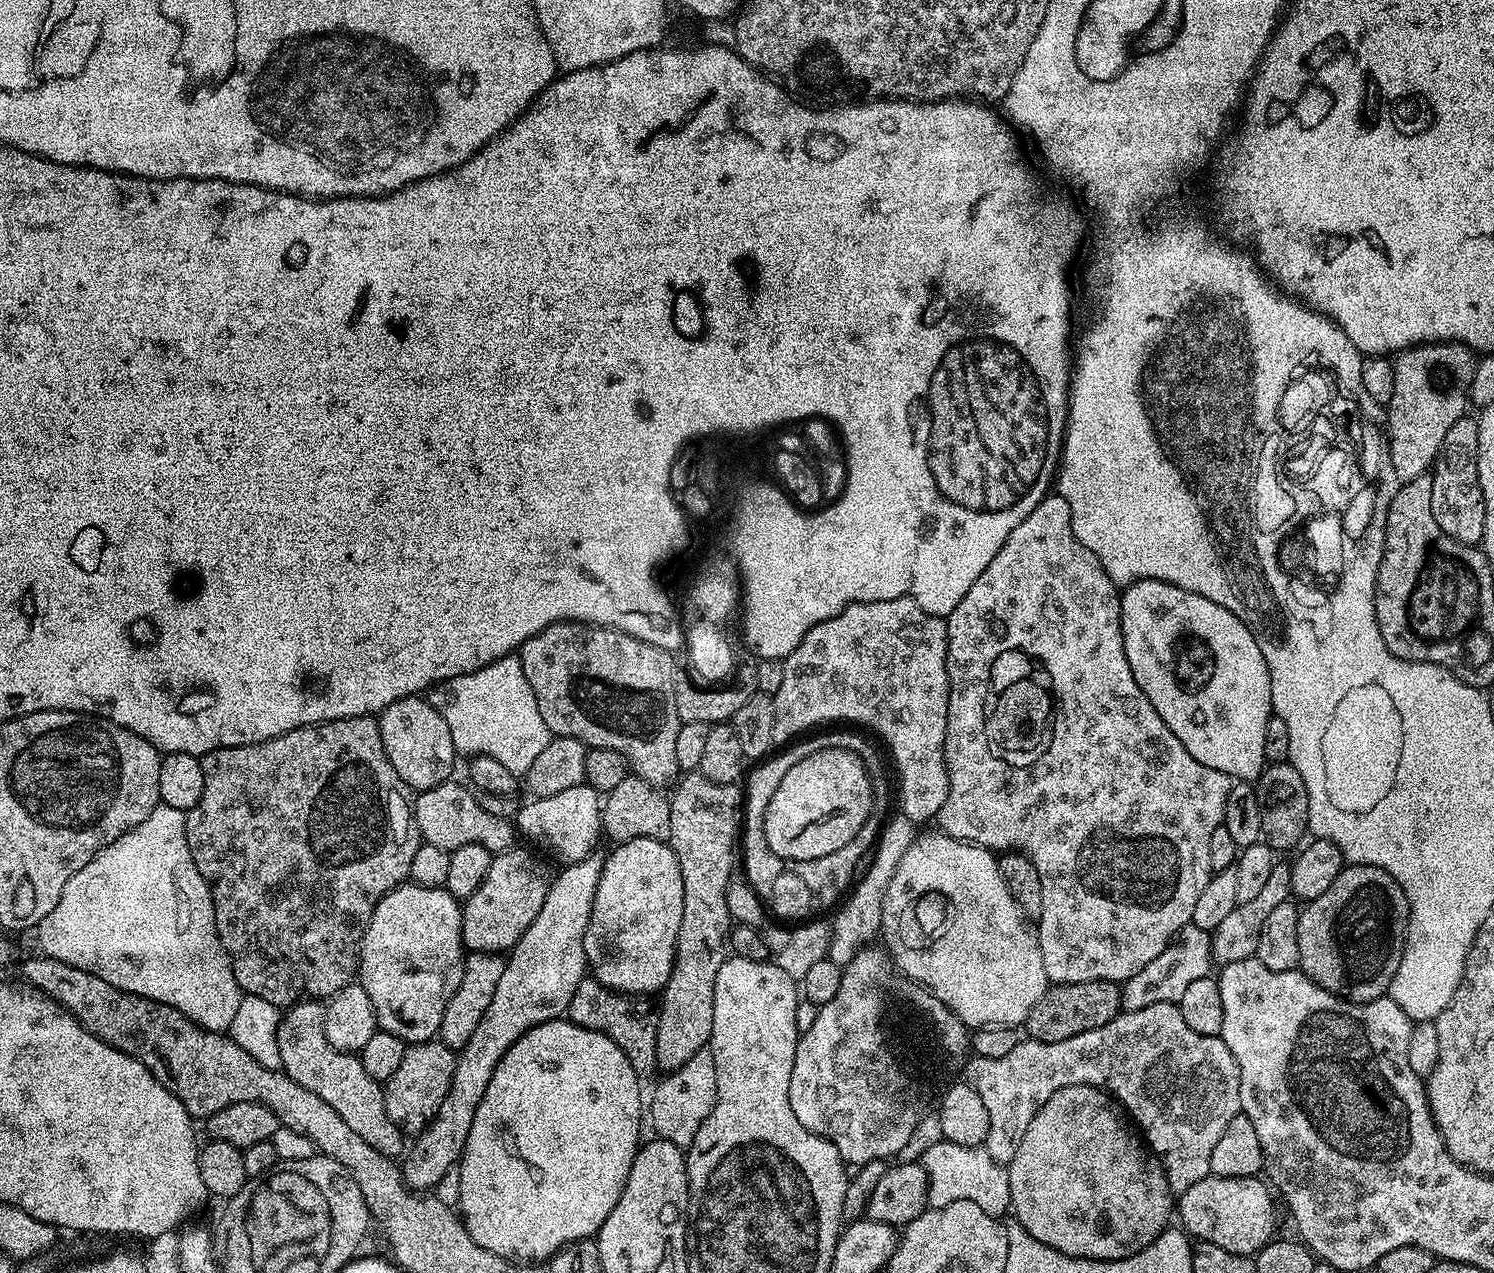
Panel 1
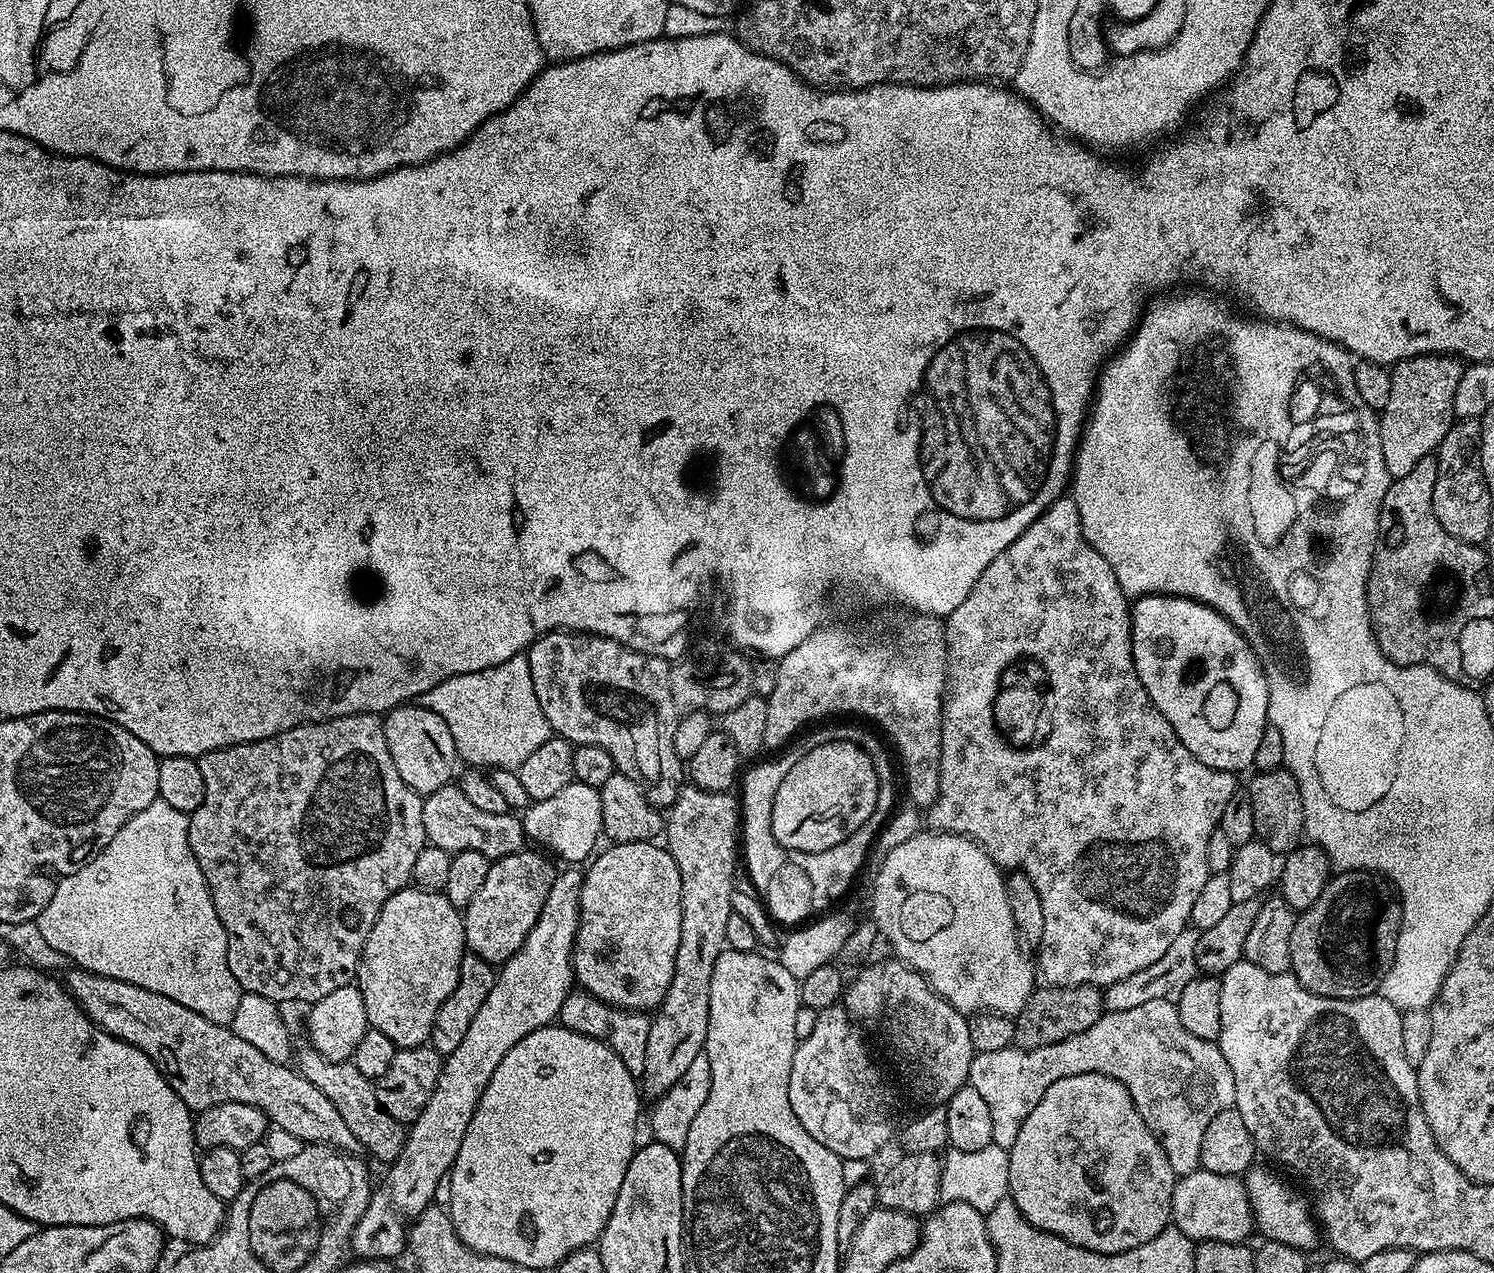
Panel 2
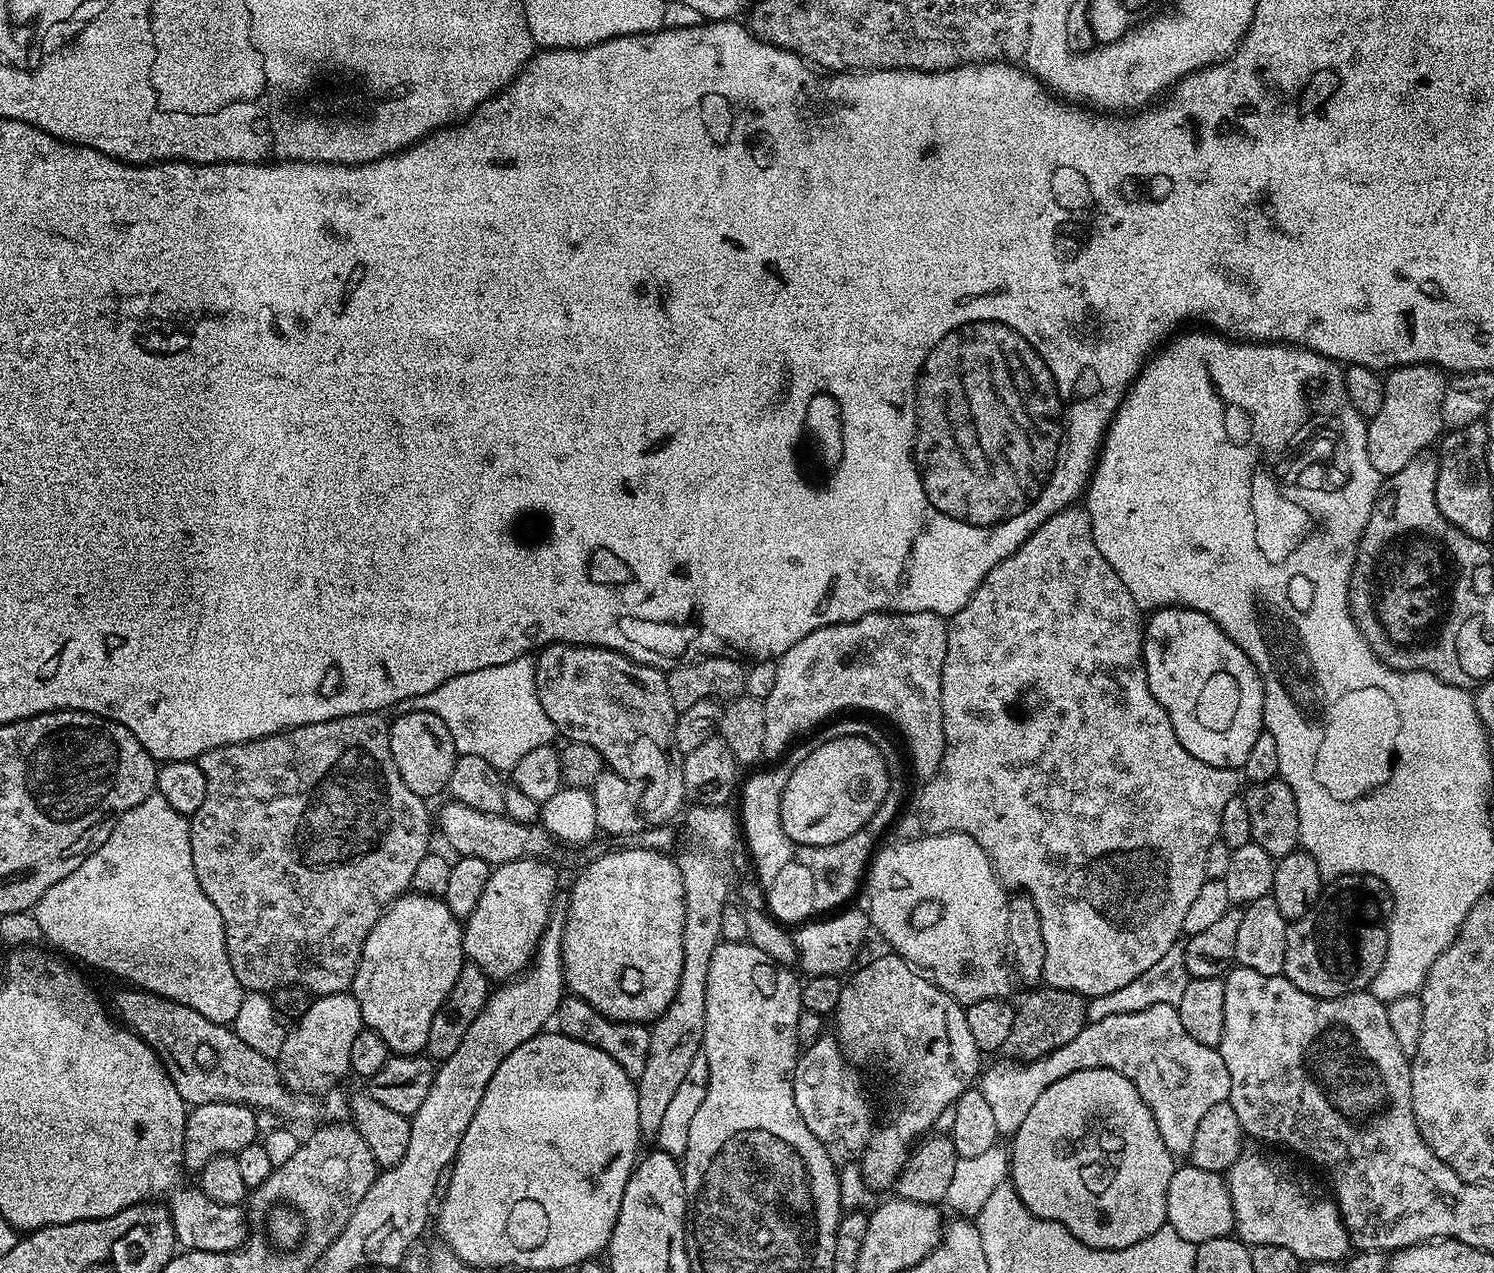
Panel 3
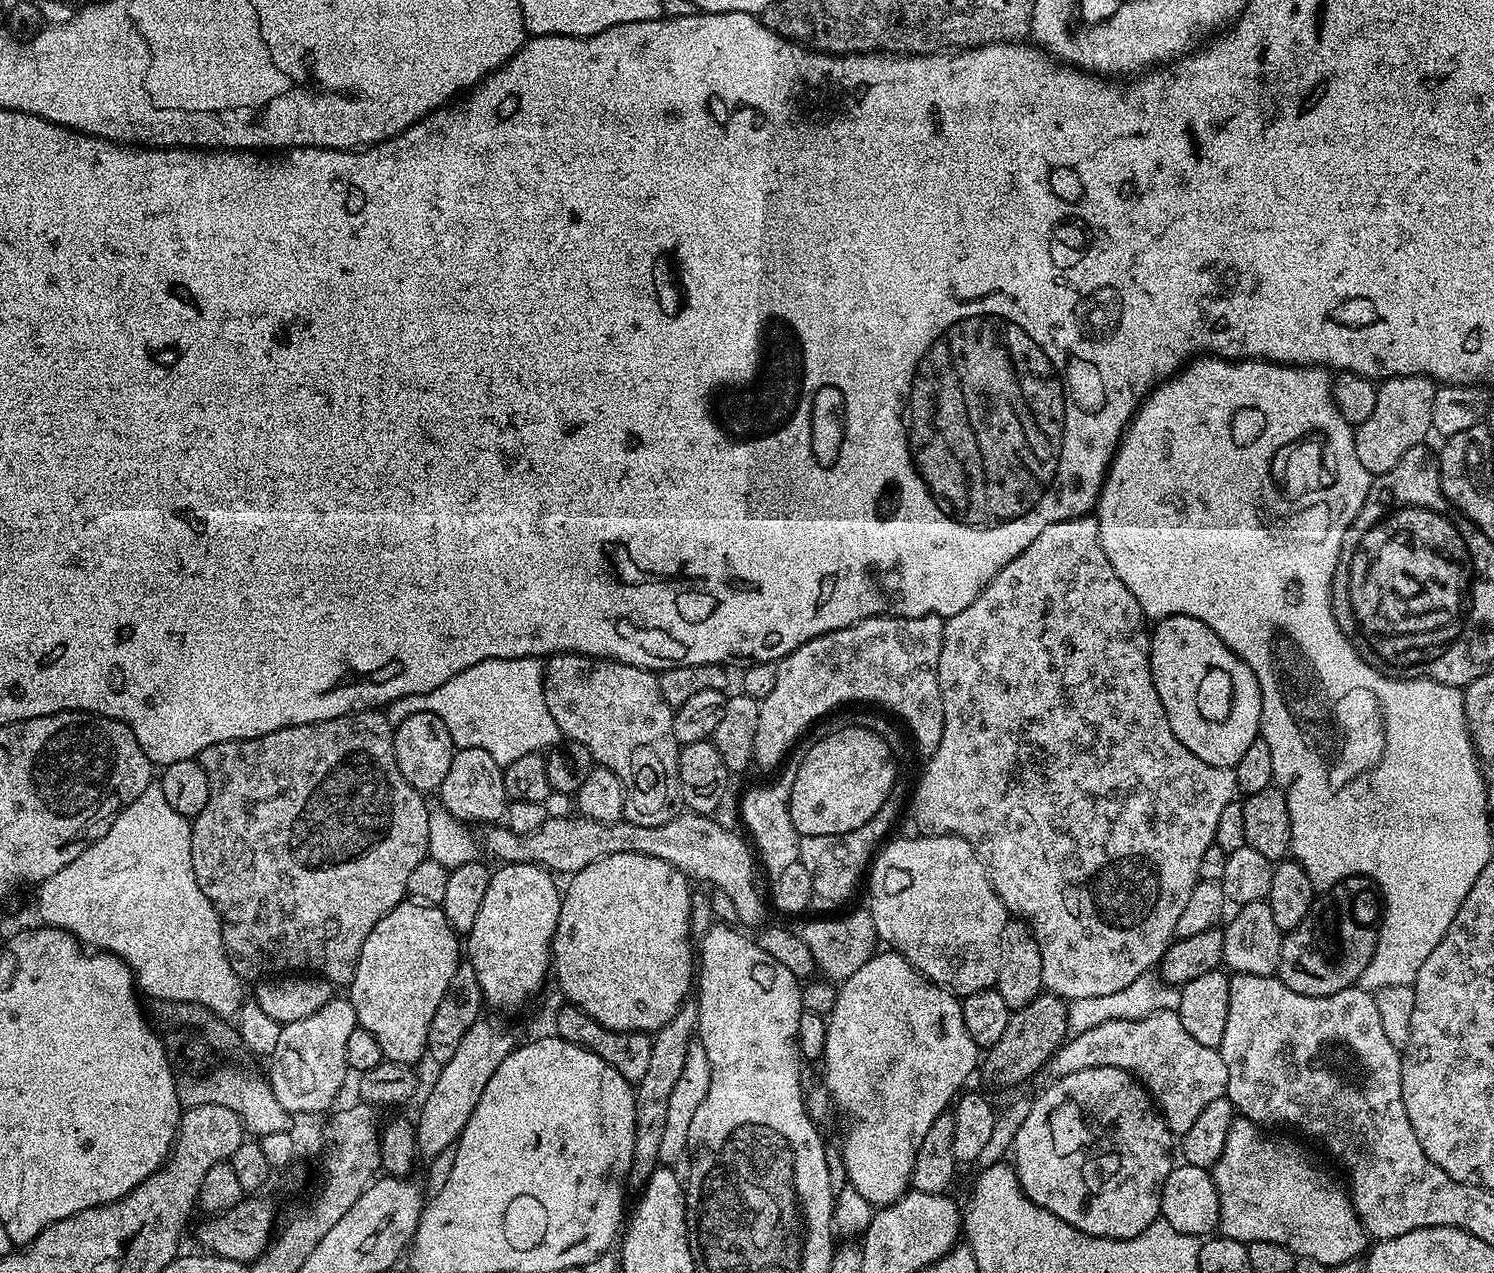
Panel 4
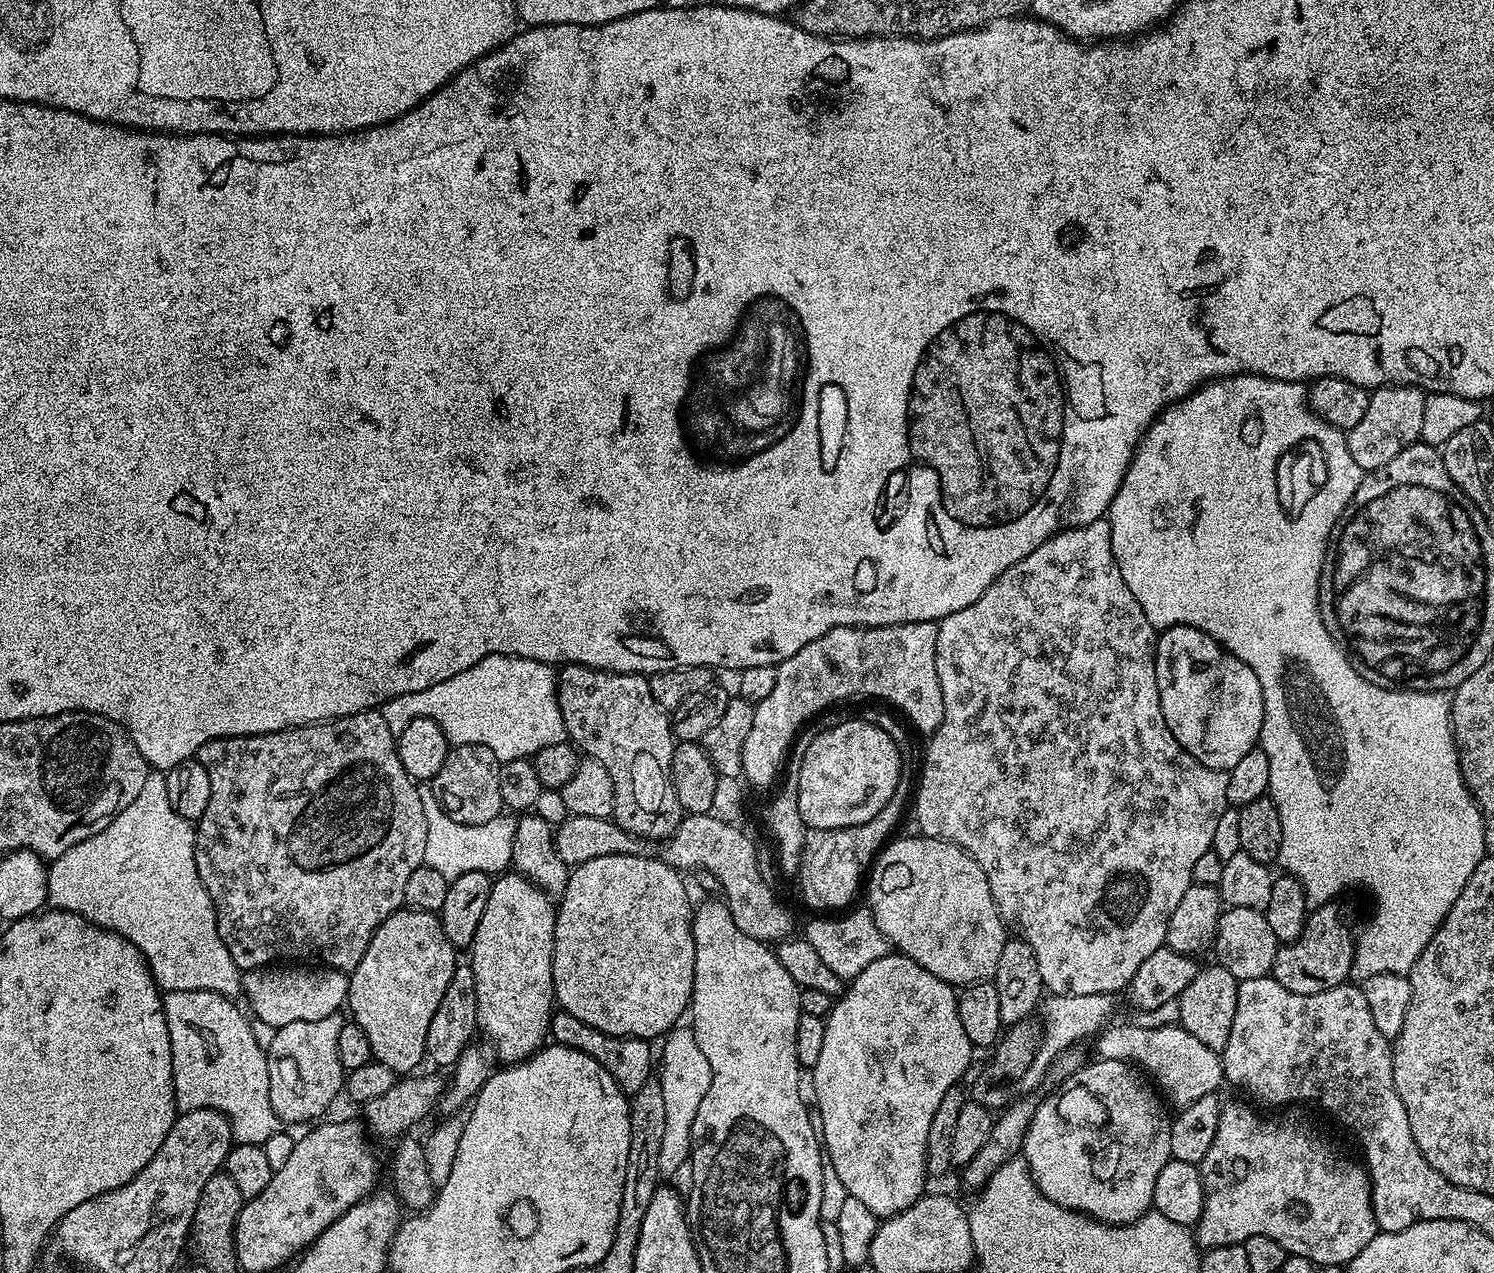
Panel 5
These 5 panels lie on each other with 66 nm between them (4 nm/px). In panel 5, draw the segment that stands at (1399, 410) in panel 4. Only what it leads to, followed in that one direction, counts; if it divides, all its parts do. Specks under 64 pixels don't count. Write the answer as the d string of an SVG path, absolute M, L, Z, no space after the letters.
M1390 384L1375 389L1369 395L1362 422L1358 422L1358 426L1347 429L1346 432L1350 458L1358 462L1365 474L1386 466L1390 458L1420 440L1425 395L1423 388L1412 388L1408 384Z

